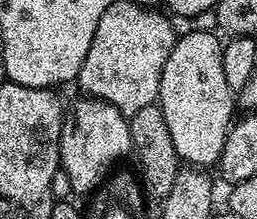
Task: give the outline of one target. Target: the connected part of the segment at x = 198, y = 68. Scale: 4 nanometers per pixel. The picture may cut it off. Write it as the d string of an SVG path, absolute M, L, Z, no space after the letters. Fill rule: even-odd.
M195 29L184 37L182 34L161 71L157 104L165 115L165 127L169 127L180 162L191 167L211 167L218 162L237 113L237 97L231 92L221 64L223 47L222 40L203 29Z

